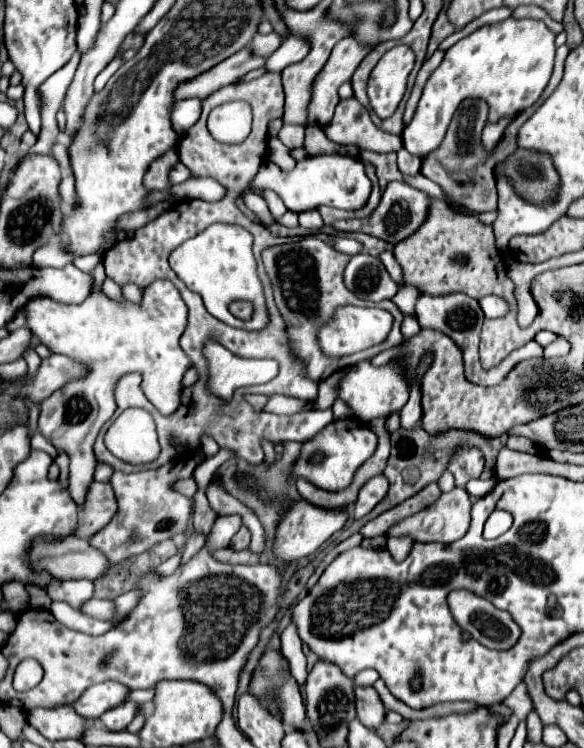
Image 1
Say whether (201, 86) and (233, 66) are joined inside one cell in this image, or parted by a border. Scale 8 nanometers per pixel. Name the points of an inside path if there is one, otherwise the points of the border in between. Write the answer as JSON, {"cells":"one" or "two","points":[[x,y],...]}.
{"cells":"one","points":[[219,78]]}

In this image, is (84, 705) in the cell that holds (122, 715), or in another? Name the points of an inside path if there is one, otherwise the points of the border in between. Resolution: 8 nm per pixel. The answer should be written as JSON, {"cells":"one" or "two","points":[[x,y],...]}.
{"cells":"two","points":[[98,722],[98,719],[107,710],[116,708],[128,701]]}

